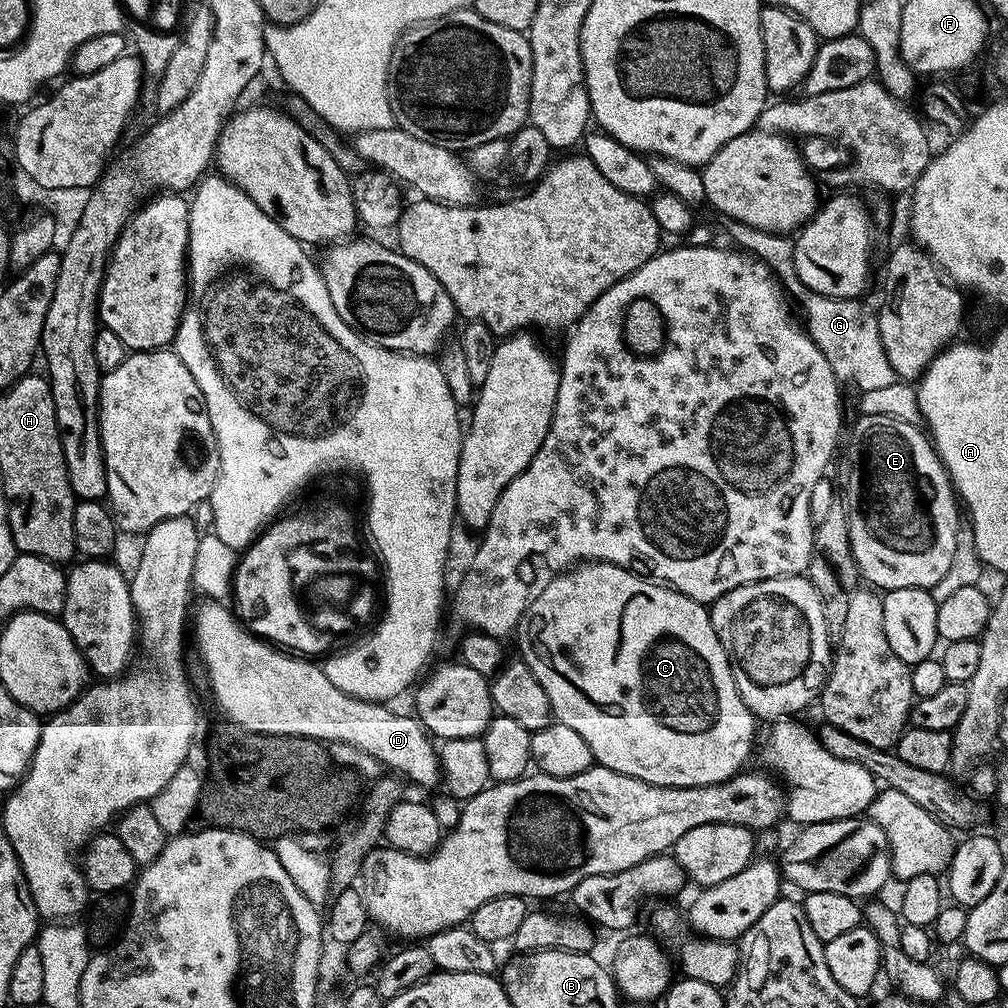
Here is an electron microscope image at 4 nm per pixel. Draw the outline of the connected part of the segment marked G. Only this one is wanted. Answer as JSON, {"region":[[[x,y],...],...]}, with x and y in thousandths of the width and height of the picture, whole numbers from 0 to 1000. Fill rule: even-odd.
{"region":[[[723,214],[714,218],[719,230],[731,247],[750,253],[765,267],[767,273],[775,281],[775,285],[789,300],[795,302],[800,319],[799,326],[806,338],[815,348],[816,354],[827,369],[830,380],[843,381],[854,390],[885,383],[891,379],[889,368],[879,355],[878,344],[875,343],[872,313],[853,302],[854,299],[827,297],[821,293],[805,289],[791,274],[788,264],[787,244],[789,237],[780,232],[754,229],[750,225],[732,220]]]}

